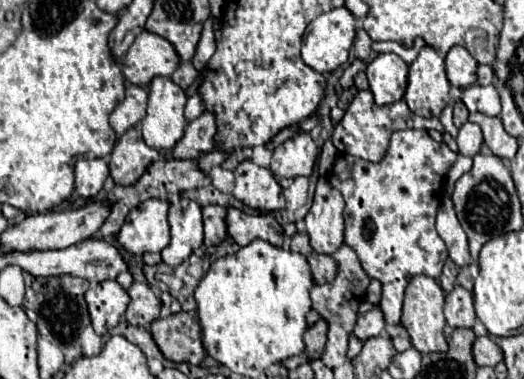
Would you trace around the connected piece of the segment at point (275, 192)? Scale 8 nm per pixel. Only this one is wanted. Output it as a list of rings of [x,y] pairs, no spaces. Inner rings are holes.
[[[242,161],[236,171],[236,187],[232,195],[244,205],[258,211],[278,211],[286,207],[282,187],[270,169],[258,167],[252,161]]]

